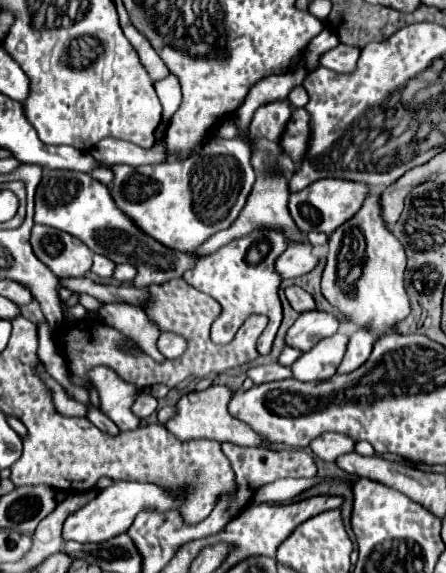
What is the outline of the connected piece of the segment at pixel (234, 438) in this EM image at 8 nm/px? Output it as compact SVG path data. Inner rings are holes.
M212 385L204 391L190 391L190 393L182 395L176 405L178 415L166 423L166 429L182 441L186 441L186 439L214 439L220 443L228 441L228 443L242 445L242 447L258 447L258 449L268 447L270 441L262 439L260 433L252 431L252 427L248 427L248 423L244 423L228 413L228 403L230 403L232 395L234 393L224 385Z

